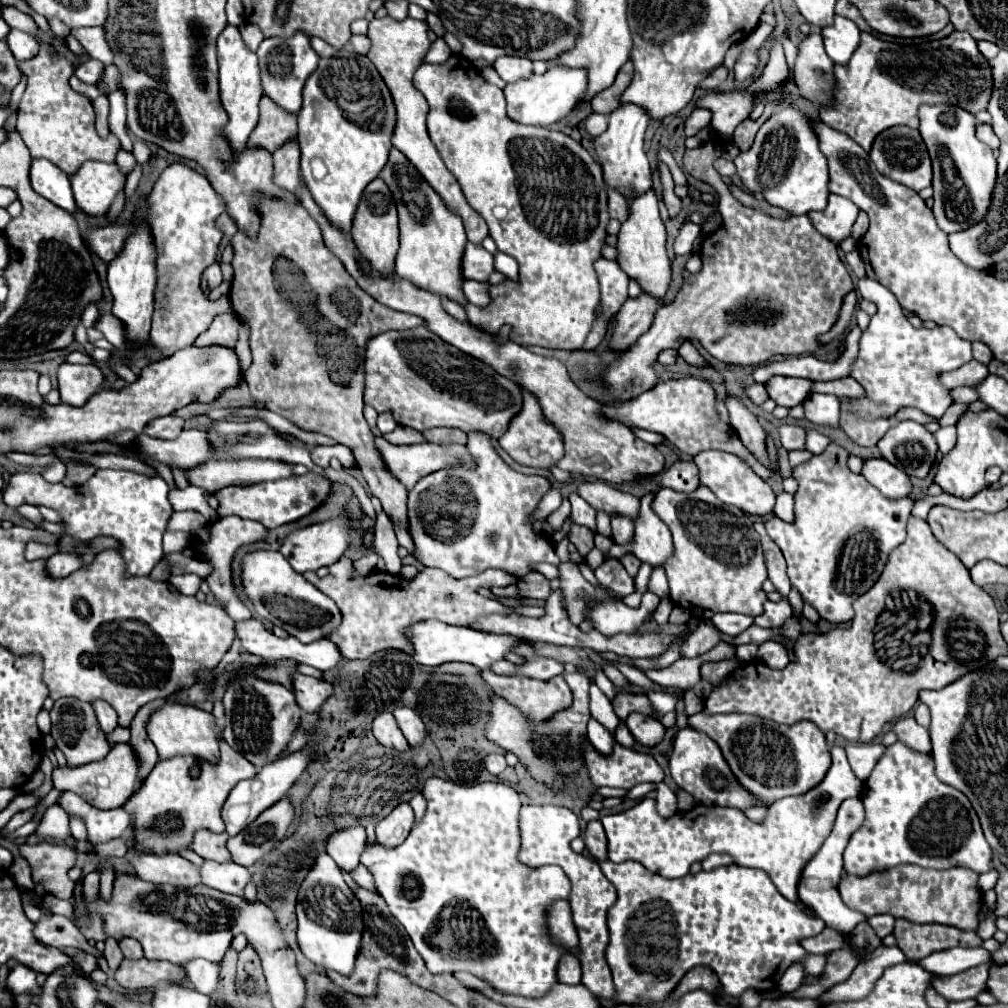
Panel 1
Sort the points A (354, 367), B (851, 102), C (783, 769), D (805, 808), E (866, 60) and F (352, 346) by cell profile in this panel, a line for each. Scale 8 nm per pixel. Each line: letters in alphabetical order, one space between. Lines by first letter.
A F
B E
C
D

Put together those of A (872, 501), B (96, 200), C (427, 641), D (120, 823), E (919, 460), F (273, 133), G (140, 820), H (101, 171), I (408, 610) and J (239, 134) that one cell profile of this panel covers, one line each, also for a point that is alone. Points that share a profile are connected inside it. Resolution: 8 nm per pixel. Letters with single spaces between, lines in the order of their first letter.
A
B H
C
D
E
F
G
I
J

